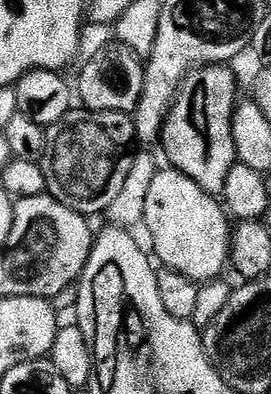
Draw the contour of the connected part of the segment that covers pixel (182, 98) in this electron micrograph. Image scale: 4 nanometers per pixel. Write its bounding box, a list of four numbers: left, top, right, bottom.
[160,65,238,197]

